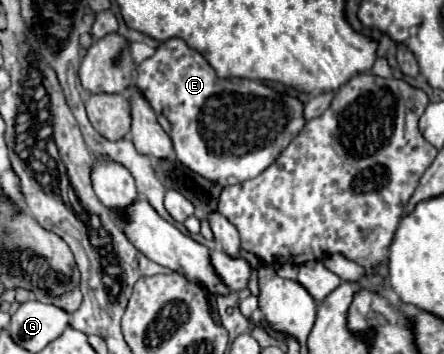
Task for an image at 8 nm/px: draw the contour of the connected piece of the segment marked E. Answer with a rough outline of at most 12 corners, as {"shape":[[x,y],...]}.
{"shape":[[182,39],[138,65],[176,159],[218,185],[260,175],[302,103],[220,79]]}

